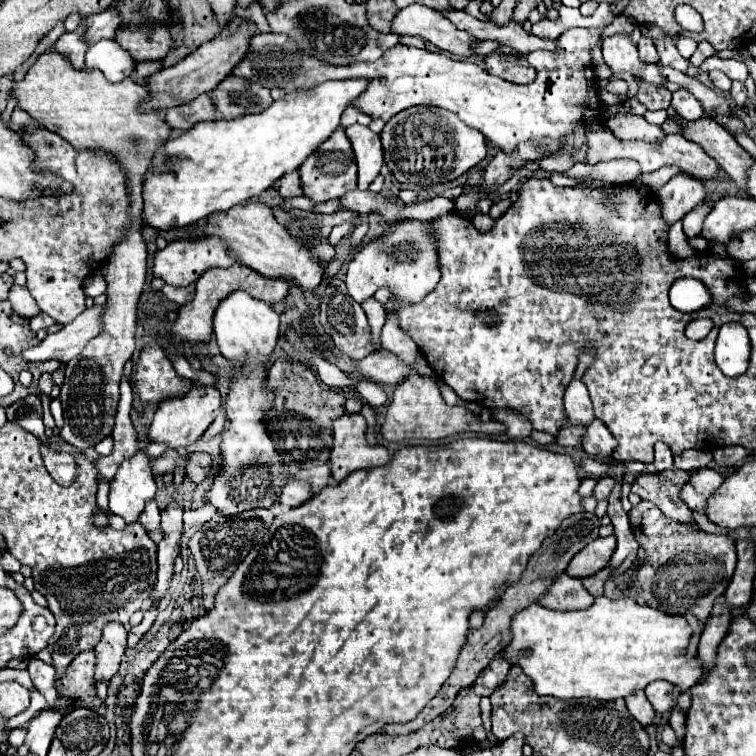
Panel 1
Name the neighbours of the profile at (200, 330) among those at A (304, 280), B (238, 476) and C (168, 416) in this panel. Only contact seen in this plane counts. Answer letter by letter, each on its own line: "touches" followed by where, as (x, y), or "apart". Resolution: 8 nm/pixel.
A: touches (265, 277)
B: touches (231, 294)
C: apart

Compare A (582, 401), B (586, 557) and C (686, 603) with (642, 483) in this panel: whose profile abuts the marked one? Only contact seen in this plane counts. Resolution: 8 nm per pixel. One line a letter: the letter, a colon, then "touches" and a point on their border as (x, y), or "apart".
A: apart
B: apart
C: touches (665, 514)

